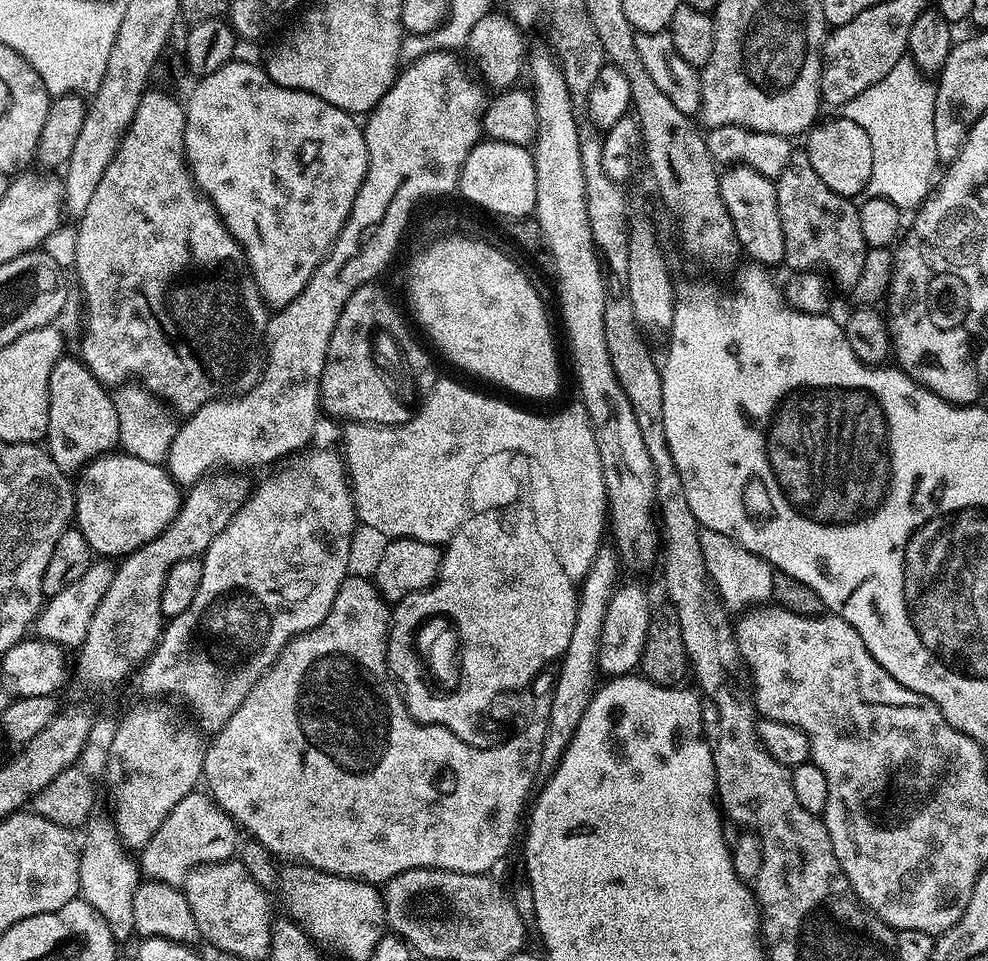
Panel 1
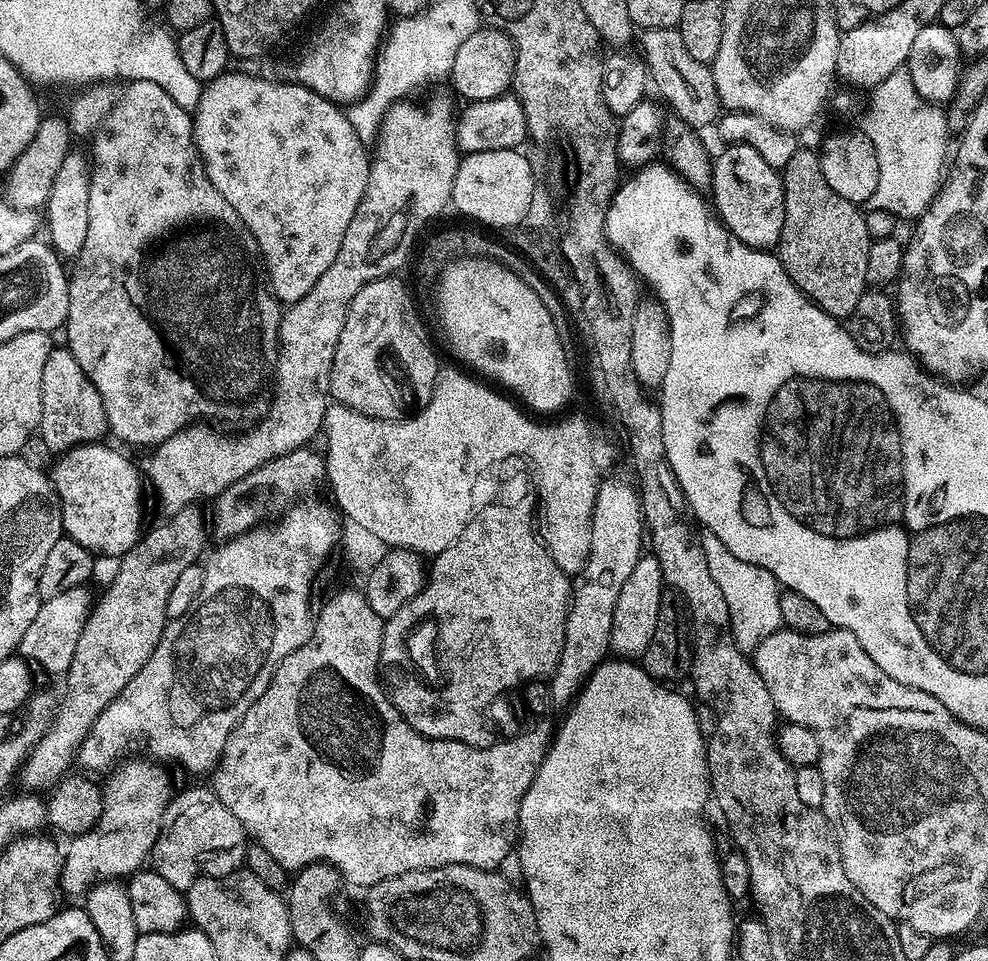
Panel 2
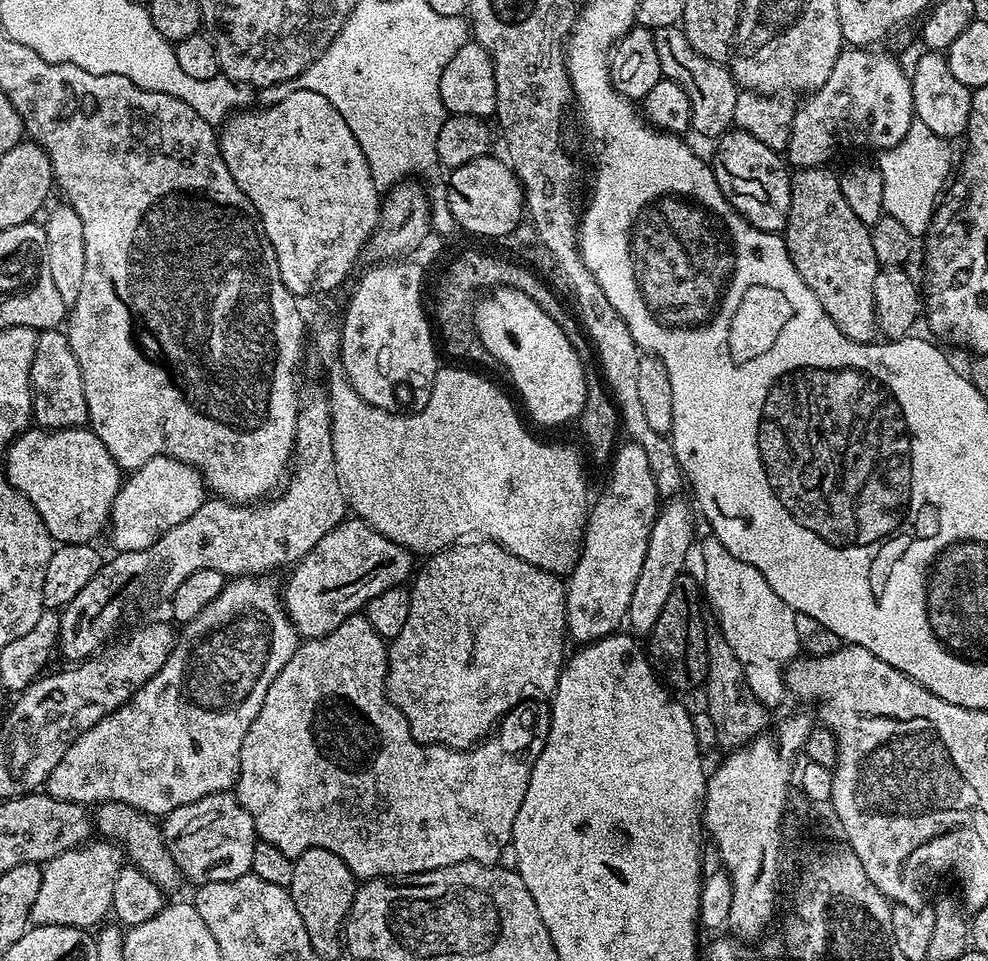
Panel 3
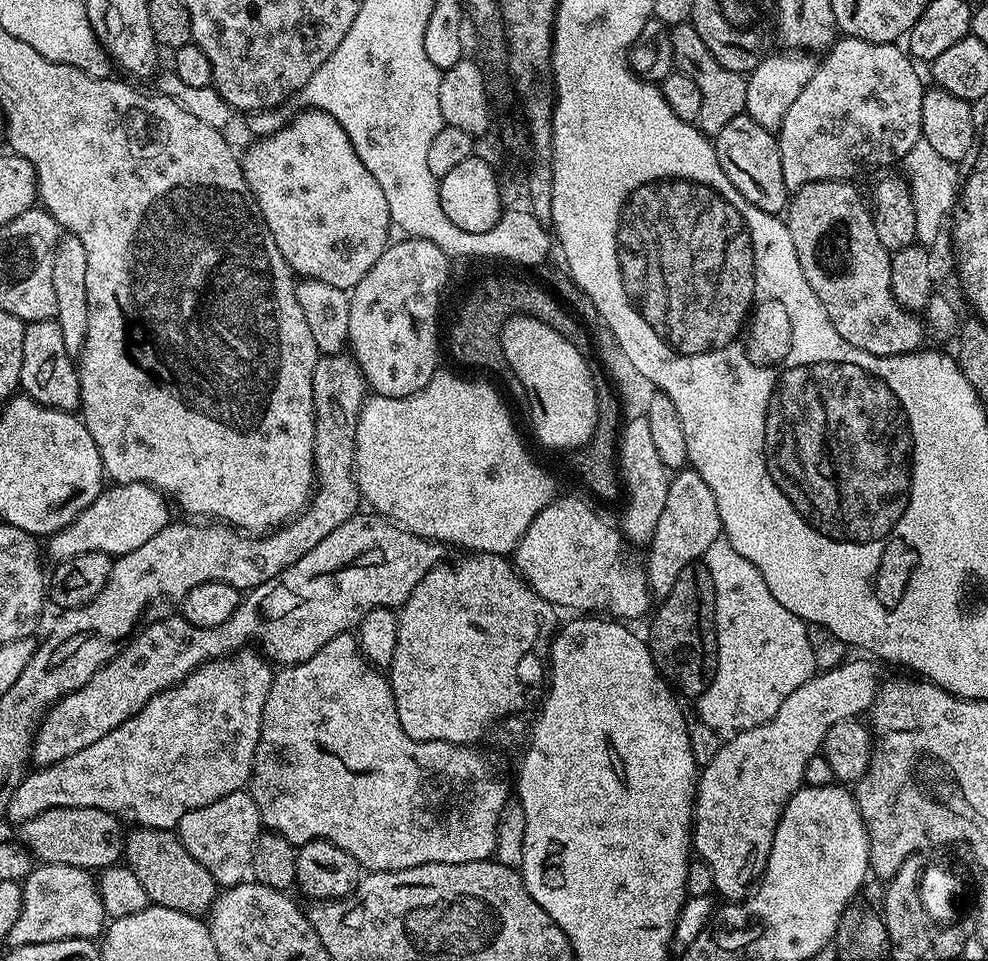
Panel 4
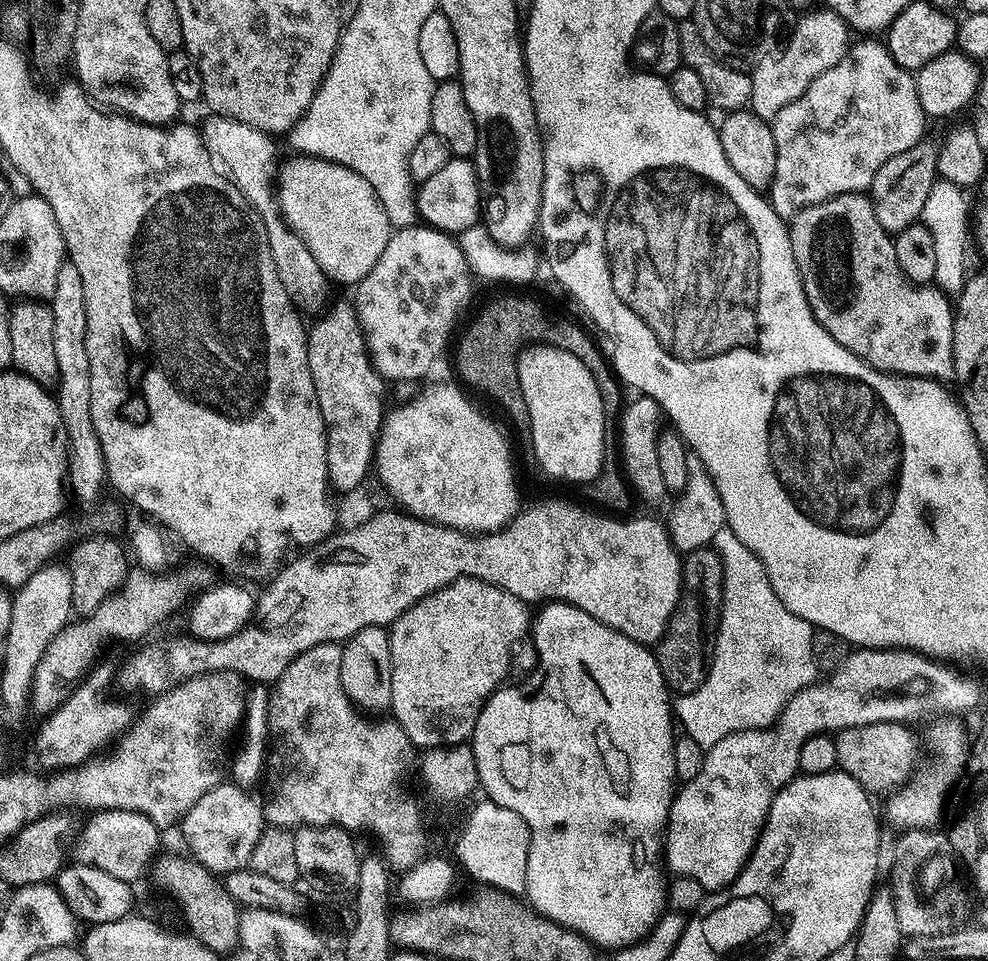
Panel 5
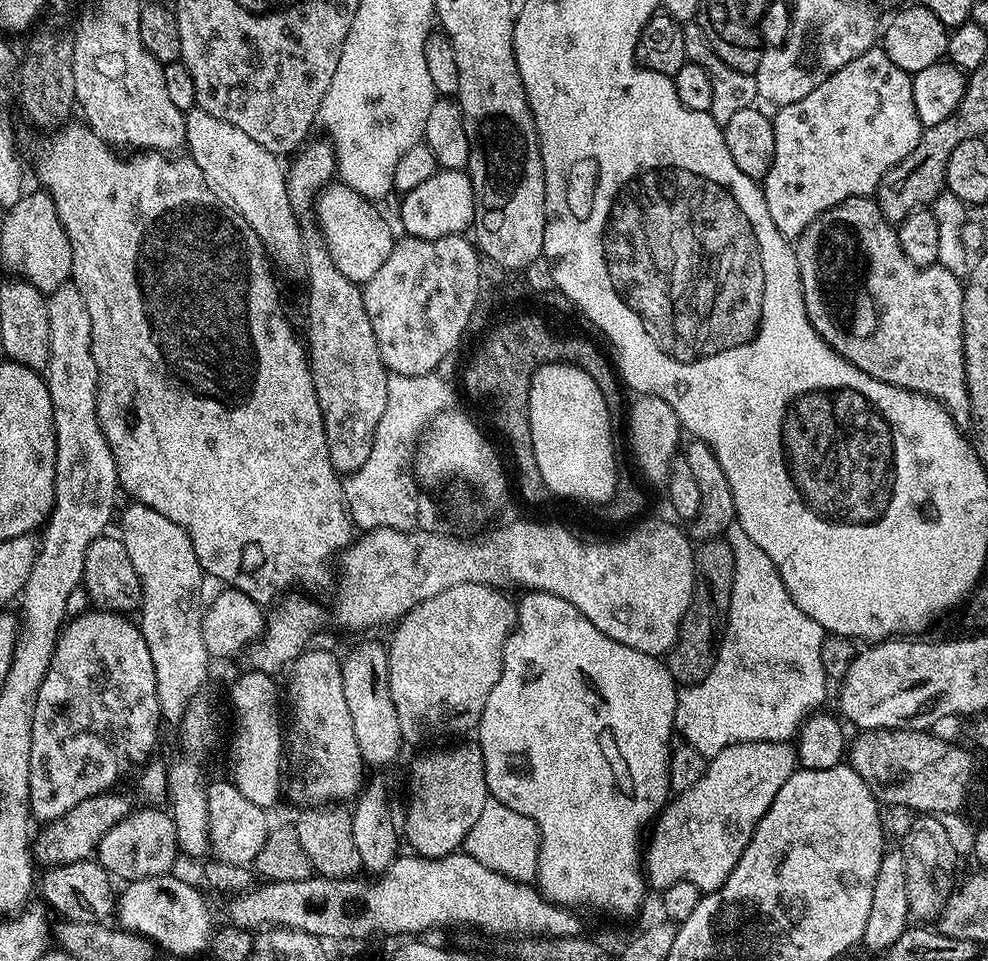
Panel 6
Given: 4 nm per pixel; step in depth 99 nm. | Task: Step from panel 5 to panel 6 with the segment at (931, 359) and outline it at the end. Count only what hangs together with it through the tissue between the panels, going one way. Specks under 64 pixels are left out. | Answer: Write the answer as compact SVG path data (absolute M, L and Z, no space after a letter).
M855 196L849 200L844 200L838 206L826 210L818 218L814 218L814 222L810 222L810 226L806 226L806 230L795 241L794 251L800 271L802 290L804 291L806 314L810 318L816 333L839 356L846 358L854 366L858 366L858 370L870 374L870 378L878 378L878 382L893 384L899 388L905 388L911 392L920 392L923 396L931 396L932 399L939 400L957 421L964 422L969 419L968 387L964 373L964 284L961 277L950 274L950 270L939 266L915 268L910 262L910 258L906 258L906 254L902 254L902 246L896 237L896 228L888 223L875 199L866 196Z

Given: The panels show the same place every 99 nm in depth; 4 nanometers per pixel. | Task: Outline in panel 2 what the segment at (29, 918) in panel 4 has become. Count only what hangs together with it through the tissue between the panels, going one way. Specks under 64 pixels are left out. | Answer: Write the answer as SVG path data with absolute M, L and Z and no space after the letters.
M130 758L119 765L114 774L117 776L103 785L102 818L91 830L73 837L68 842L68 848L65 847L59 878L59 889L63 895L66 893L80 898L87 895L99 880L105 882L131 877L151 857L161 832L164 811L174 795L174 787L167 774L158 769L161 767L142 760L145 759Z

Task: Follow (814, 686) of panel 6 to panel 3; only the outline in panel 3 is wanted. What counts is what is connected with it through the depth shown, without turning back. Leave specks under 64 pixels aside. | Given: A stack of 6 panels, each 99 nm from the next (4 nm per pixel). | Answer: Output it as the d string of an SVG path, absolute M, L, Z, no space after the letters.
M711 534L705 535L704 541L699 541L700 564L704 567L702 575L702 596L712 606L712 612L720 623L719 635L734 650L738 662L744 664L748 674L748 685L754 690L757 700L765 706L780 704L786 697L784 682L785 667L801 655L798 642L798 629L794 627L797 612L754 570L754 566L734 558L722 542Z

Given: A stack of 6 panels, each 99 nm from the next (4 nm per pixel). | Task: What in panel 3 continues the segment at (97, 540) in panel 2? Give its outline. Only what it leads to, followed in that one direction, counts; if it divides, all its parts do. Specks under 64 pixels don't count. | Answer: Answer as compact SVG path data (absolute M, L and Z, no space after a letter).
M39 426L29 427L8 446L3 471L8 481L38 510L46 530L57 545L92 544L100 531L110 524L114 500L122 483L122 470L114 462L110 450L87 427L57 428L45 430Z

